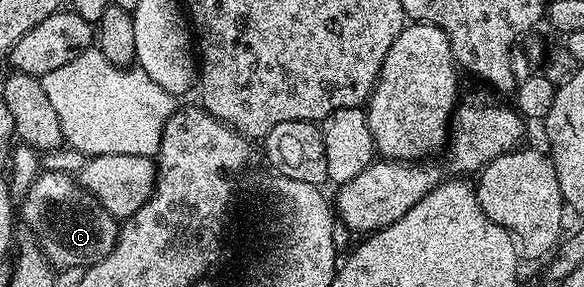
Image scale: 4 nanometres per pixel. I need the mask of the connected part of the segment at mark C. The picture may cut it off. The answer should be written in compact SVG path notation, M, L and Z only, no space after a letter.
M41 170L30 189L23 192L22 199L24 223L32 230L31 238L39 243L40 250L53 268L87 269L102 261L116 248L116 239L120 236L120 223L66 172Z

